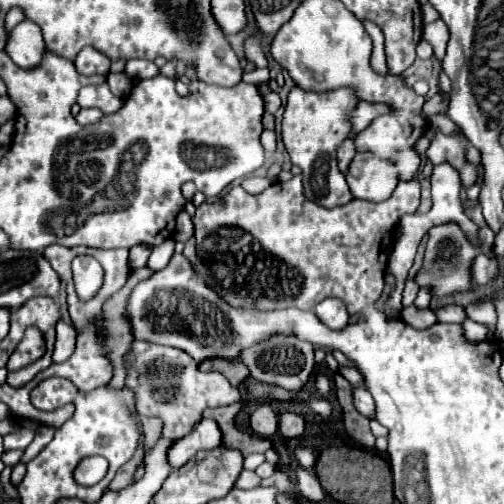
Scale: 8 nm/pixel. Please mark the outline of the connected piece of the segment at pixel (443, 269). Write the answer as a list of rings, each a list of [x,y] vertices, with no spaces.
[[[447,222],[447,224],[441,224],[441,226],[433,226],[429,230],[429,240],[427,240],[427,248],[425,248],[423,266],[415,274],[415,282],[419,284],[419,288],[429,286],[433,298],[445,298],[445,296],[451,296],[451,294],[463,294],[463,292],[473,290],[473,286],[475,286],[473,284],[473,274],[471,274],[473,260],[479,254],[487,254],[493,248],[493,240],[495,240],[495,234],[487,226],[479,228],[475,238],[467,236],[457,222]]]

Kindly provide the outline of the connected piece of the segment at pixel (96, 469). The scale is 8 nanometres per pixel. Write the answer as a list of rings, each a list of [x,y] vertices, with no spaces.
[[[89,456],[77,464],[73,478],[77,480],[77,484],[87,486],[99,482],[105,476],[105,472],[107,472],[107,460],[101,456]]]

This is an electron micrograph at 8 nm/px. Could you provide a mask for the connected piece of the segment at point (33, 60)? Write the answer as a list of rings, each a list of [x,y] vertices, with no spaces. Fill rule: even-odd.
[[[23,20],[9,34],[5,52],[17,66],[37,68],[37,64],[41,64],[41,56],[45,54],[41,28],[37,28],[37,24],[33,24],[31,20]]]

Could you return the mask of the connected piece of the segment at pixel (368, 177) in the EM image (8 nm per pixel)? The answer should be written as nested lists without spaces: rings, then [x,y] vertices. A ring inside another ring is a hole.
[[[371,152],[357,154],[347,170],[347,184],[351,194],[369,202],[387,200],[397,182],[399,178],[395,166]]]

